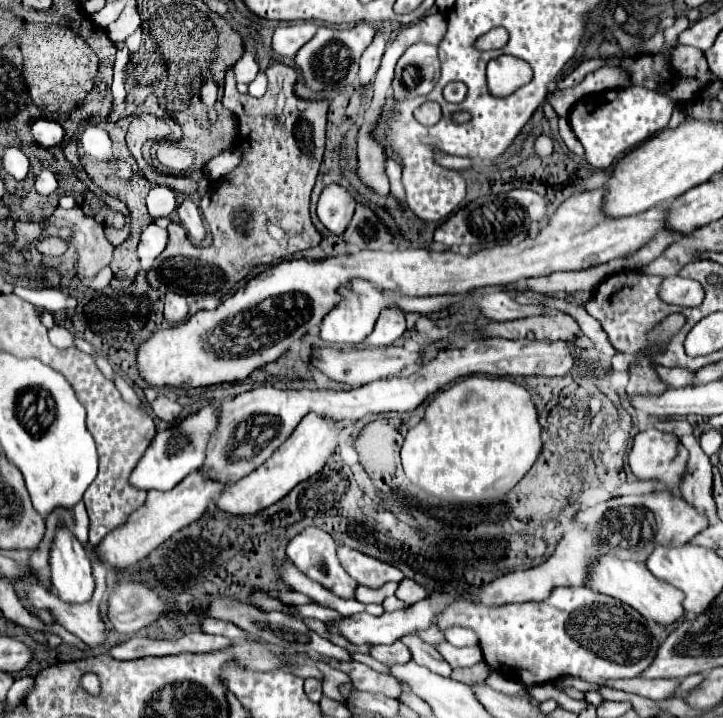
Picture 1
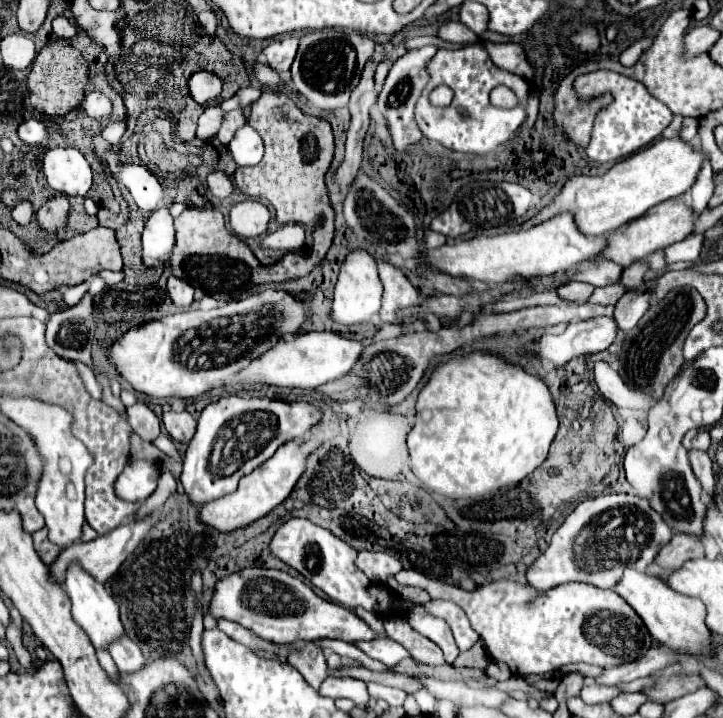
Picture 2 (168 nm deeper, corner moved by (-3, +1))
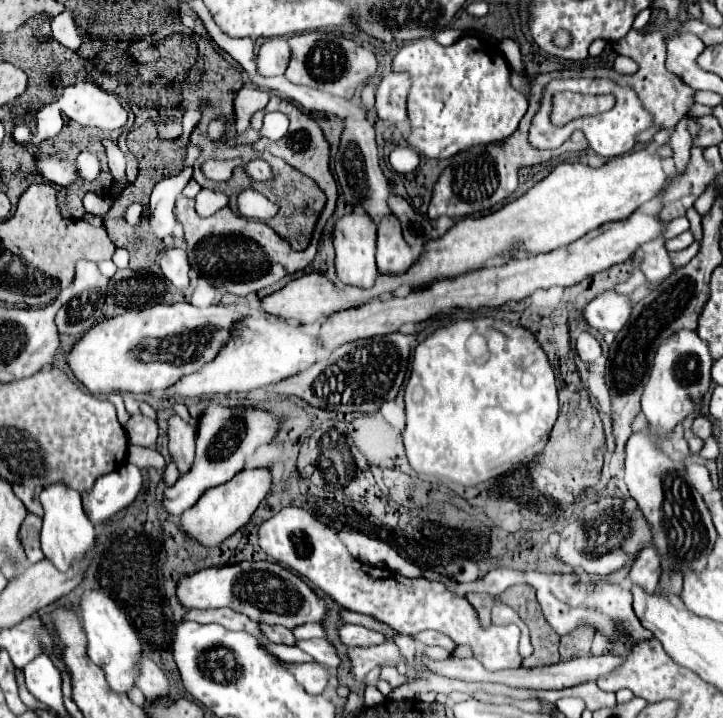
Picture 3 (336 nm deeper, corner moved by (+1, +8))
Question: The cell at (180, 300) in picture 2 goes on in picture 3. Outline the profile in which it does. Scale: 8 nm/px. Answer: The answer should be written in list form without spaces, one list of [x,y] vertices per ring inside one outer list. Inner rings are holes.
[[[183,249],[165,251],[161,255],[161,271],[177,289],[189,287],[189,261]]]

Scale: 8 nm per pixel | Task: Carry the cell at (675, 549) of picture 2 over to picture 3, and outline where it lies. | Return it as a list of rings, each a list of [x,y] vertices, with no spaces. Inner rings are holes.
[[[653,545],[645,547],[629,571],[629,581],[643,587],[649,593],[653,593],[657,587],[657,581],[659,581],[659,573],[661,573],[659,565],[661,565],[661,561],[659,561],[657,549]]]

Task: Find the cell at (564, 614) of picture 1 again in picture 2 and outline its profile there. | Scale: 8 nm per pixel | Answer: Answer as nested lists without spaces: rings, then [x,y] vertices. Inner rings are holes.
[[[402,569],[395,575],[395,579],[401,585],[425,588],[431,598],[455,602],[467,614],[473,630],[485,640],[491,658],[505,662],[511,668],[511,672],[517,676],[543,674],[543,672],[557,670],[561,666],[577,664],[577,662],[609,668],[615,664],[623,664],[627,660],[635,660],[639,654],[643,654],[645,650],[649,650],[653,646],[653,638],[647,632],[643,620],[639,620],[637,612],[617,592],[595,588],[591,584],[567,582],[567,584],[561,584],[547,592],[537,592],[527,582],[495,580],[491,584],[485,584],[485,586],[469,592],[459,586],[431,580],[413,569]]]

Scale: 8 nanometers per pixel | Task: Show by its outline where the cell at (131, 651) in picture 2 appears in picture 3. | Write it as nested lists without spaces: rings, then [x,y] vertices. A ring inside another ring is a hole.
[[[145,655],[139,659],[139,679],[135,685],[151,701],[169,693],[169,683],[167,683],[165,673]]]

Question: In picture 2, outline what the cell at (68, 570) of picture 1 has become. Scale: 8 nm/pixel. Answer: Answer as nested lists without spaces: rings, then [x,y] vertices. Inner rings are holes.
[[[73,564],[67,570],[65,576],[65,592],[69,594],[71,602],[73,602],[73,620],[81,626],[81,630],[89,636],[91,644],[99,650],[109,650],[109,646],[113,642],[117,642],[119,638],[125,636],[121,618],[119,618],[119,606],[117,602],[107,594],[107,590],[103,588],[103,584],[99,584],[97,580],[93,580],[87,572],[83,572],[83,568],[77,568],[77,564]]]

